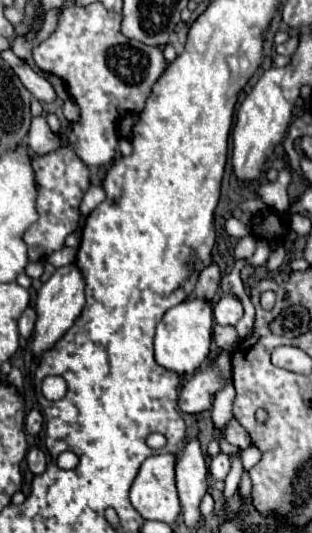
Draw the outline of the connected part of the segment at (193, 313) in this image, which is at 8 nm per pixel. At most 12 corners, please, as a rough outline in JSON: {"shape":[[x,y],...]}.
{"shape":[[187,298],[155,332],[155,362],[191,376],[207,360],[213,310]]}

